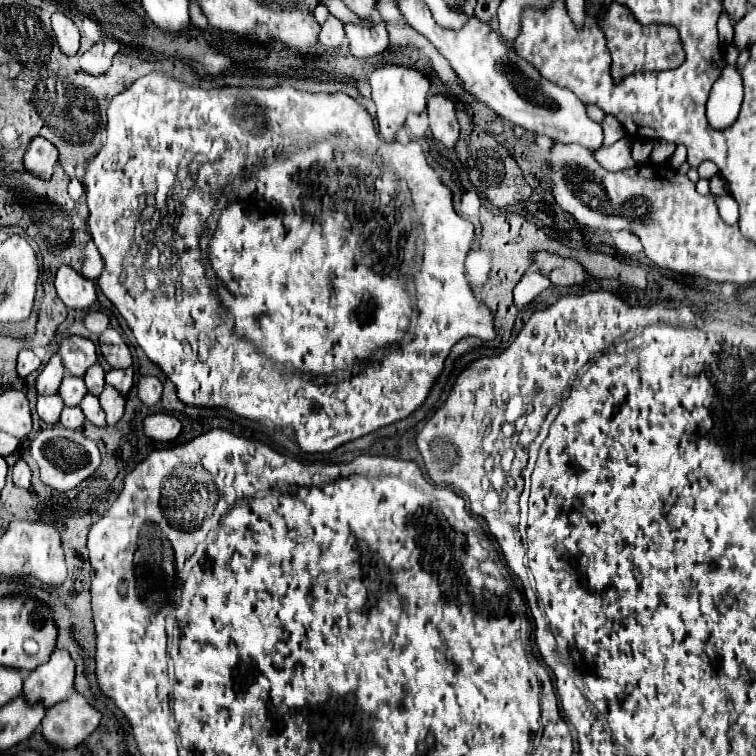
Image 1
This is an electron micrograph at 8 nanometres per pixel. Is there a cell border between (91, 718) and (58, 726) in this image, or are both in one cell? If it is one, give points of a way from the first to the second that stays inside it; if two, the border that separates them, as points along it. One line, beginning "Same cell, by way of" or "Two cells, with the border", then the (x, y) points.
Same cell, by way of (74, 721)

